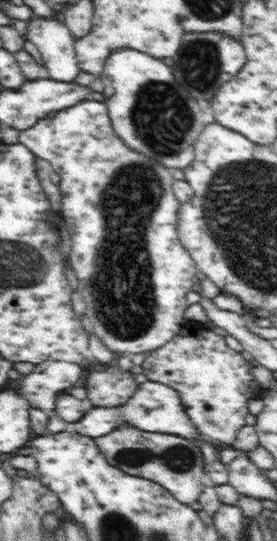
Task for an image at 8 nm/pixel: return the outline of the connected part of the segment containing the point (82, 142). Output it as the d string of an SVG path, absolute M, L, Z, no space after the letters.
M85 100L71 106L70 108L58 111L53 118L42 118L38 120L31 128L19 131L18 142L24 144L36 157L43 158L50 162L52 168L61 178L58 184L59 192L61 192L61 212L63 212L63 220L67 224L67 230L71 234L71 262L77 270L77 278L83 286L89 286L93 290L93 296L97 296L97 304L91 304L91 313L87 318L93 326L93 334L101 339L101 342L107 346L107 350L111 352L132 352L133 354L141 354L141 352L151 352L157 350L160 346L167 344L185 324L183 314L190 305L187 303L186 294L193 286L193 278L198 276L199 270L193 257L189 254L177 235L177 212L179 212L179 201L175 200L173 192L174 178L168 168L159 164L152 158L147 158L143 154L127 146L119 135L115 132L107 106L104 102L96 102Z

